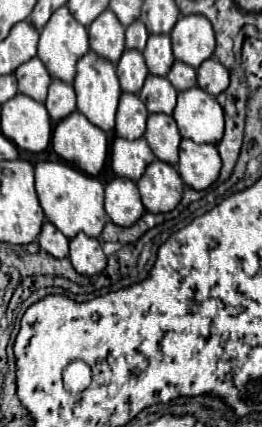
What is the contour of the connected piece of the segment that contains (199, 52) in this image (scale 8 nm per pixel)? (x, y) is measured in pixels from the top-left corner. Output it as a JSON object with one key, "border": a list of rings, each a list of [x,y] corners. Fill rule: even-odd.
{"border":[[[183,16],[171,30],[173,54],[179,62],[199,68],[215,52],[215,34],[205,16]]]}

